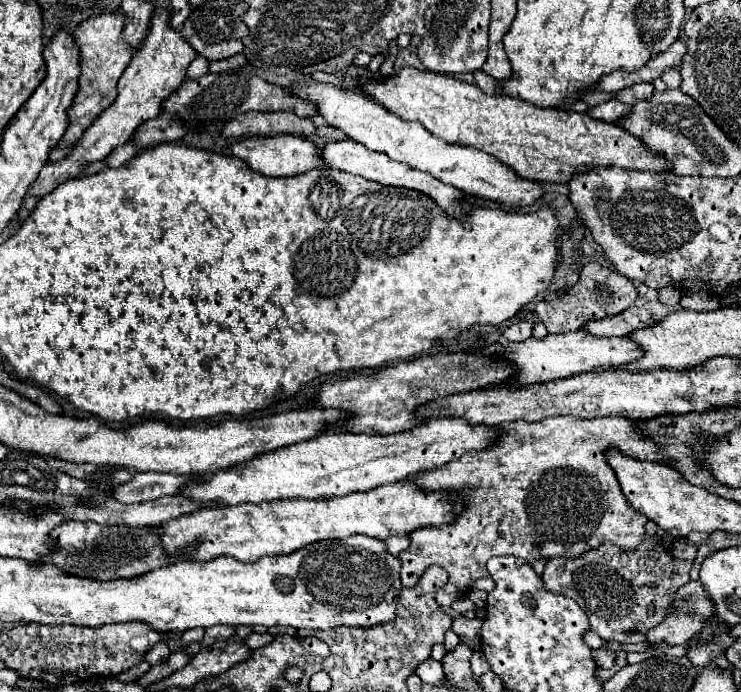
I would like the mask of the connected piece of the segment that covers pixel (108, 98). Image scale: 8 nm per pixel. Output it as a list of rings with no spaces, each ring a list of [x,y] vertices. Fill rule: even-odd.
[[[107,12],[107,14],[91,16],[83,20],[79,28],[75,30],[75,46],[79,48],[79,56],[81,56],[79,90],[75,94],[75,102],[71,104],[71,110],[67,110],[71,124],[63,140],[59,140],[57,144],[59,148],[67,148],[75,144],[83,136],[87,126],[91,126],[91,122],[101,114],[101,110],[111,106],[111,102],[117,98],[117,80],[133,56],[133,50],[131,46],[127,46],[127,40],[123,38],[121,32],[123,32],[121,12]]]

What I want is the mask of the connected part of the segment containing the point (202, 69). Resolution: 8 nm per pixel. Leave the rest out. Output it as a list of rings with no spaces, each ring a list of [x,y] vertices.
[[[195,58],[195,62],[191,62],[189,64],[189,70],[187,70],[187,78],[201,78],[201,76],[205,76],[207,74],[207,68],[209,68],[209,62],[207,62],[207,58]]]

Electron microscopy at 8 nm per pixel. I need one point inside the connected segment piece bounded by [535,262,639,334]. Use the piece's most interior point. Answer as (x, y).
(566, 310)

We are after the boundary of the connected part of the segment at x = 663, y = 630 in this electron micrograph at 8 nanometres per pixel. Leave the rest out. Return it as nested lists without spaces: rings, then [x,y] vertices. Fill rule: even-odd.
[[[689,582],[677,590],[671,610],[673,614],[647,634],[647,642],[657,646],[685,644],[705,628],[705,622],[713,618],[715,604],[701,582]]]

